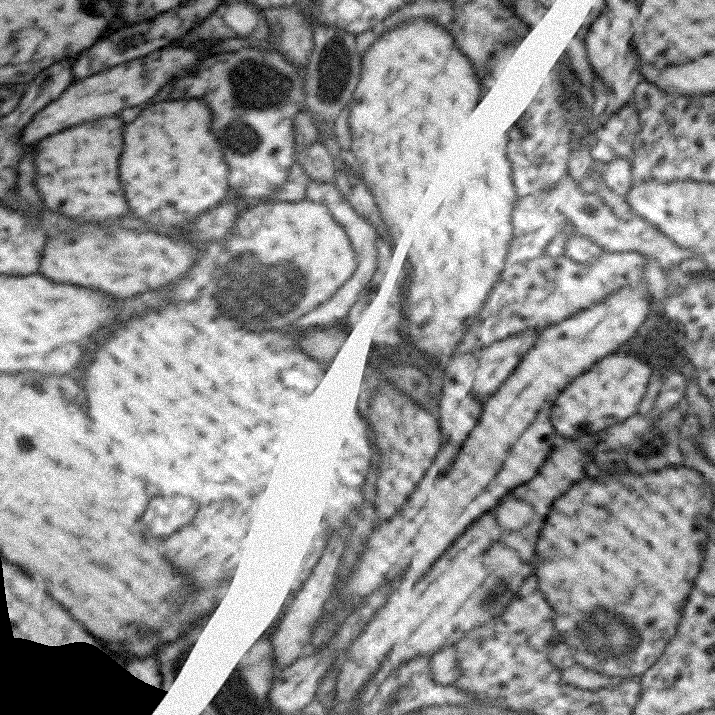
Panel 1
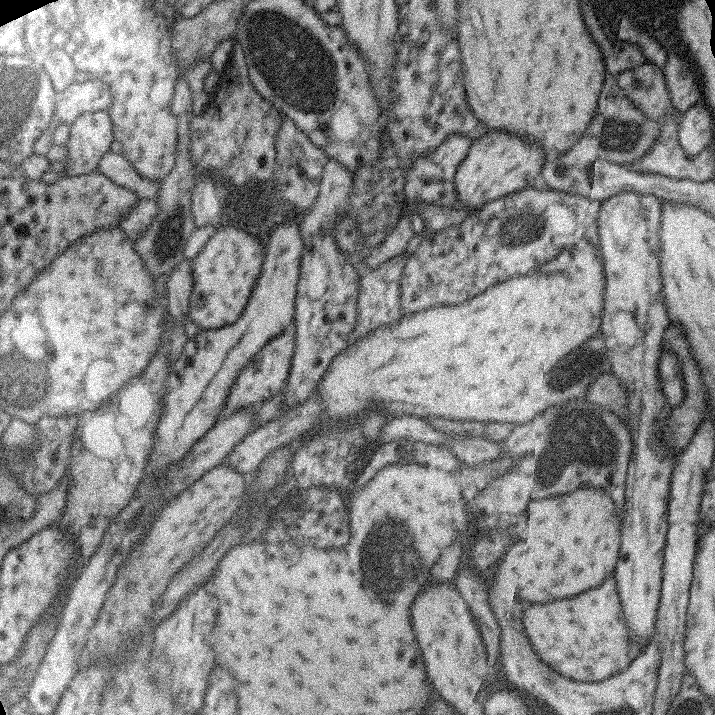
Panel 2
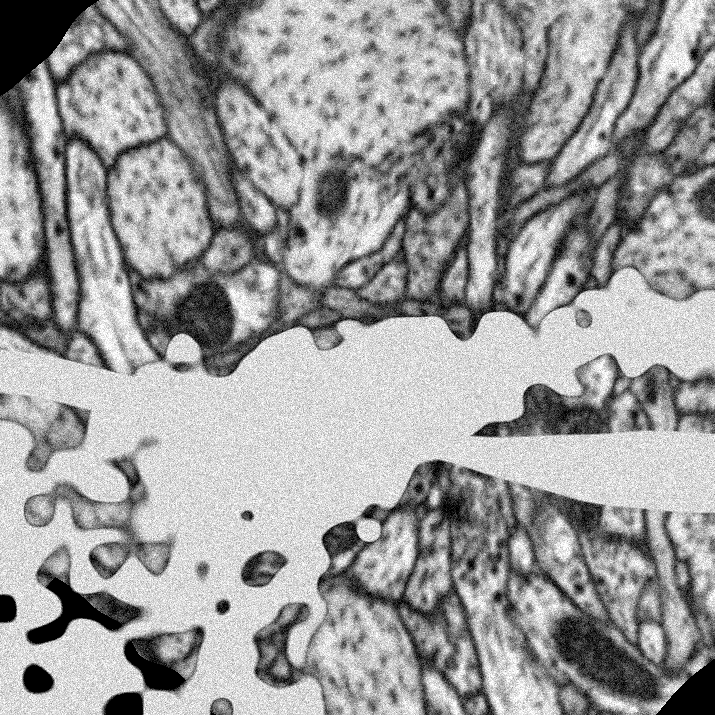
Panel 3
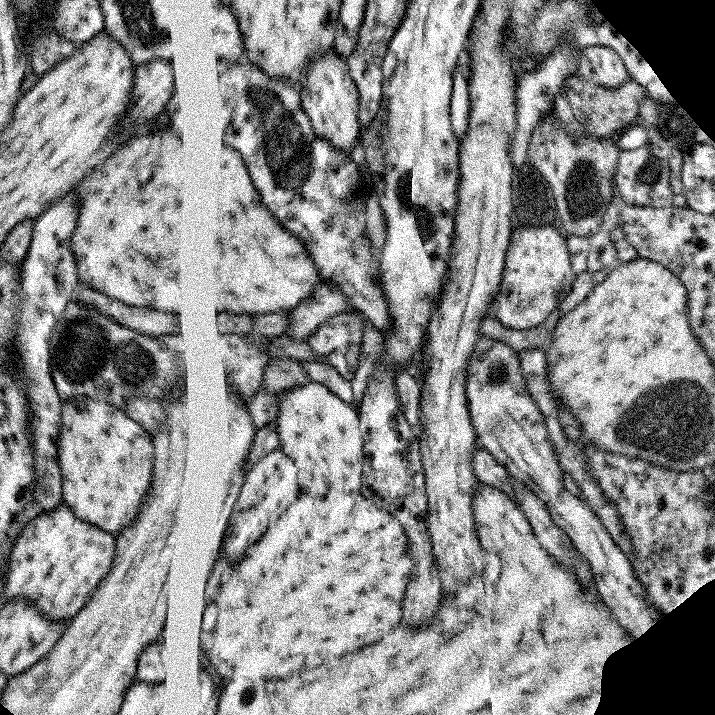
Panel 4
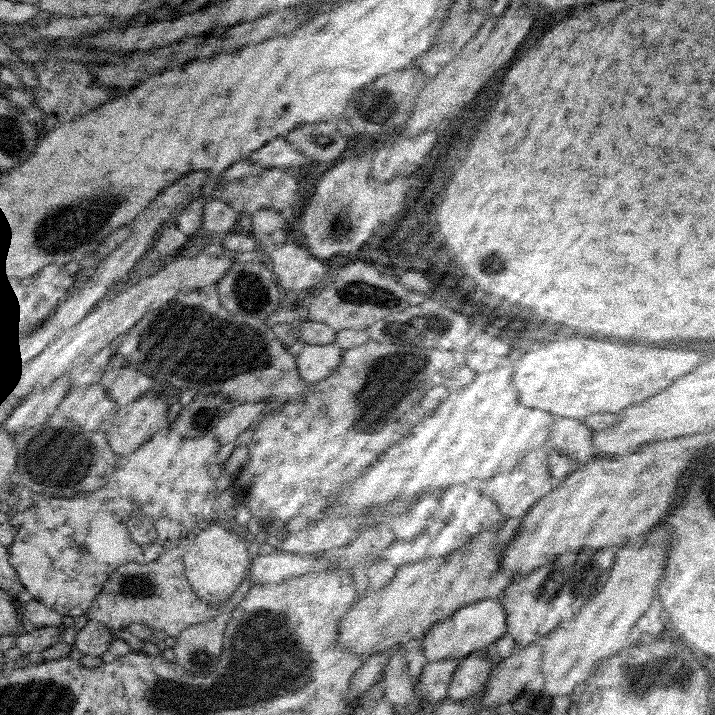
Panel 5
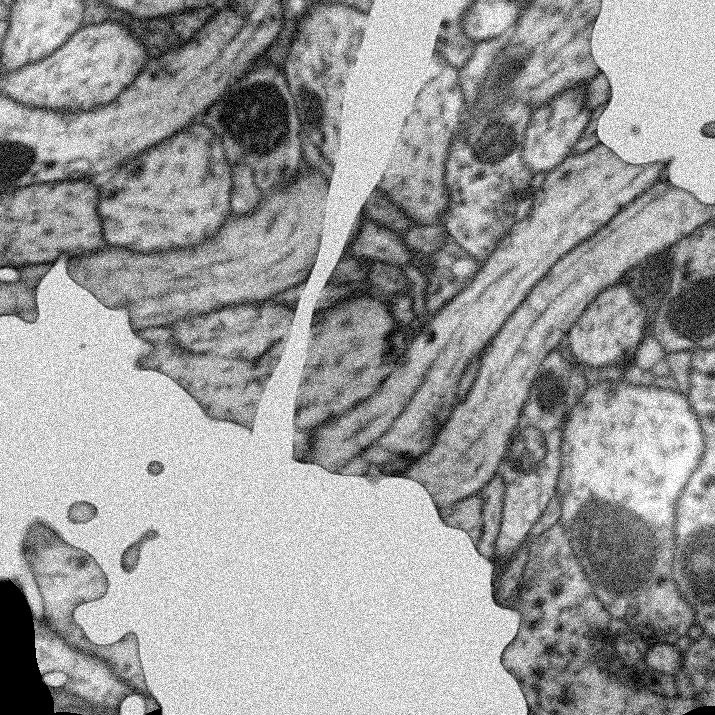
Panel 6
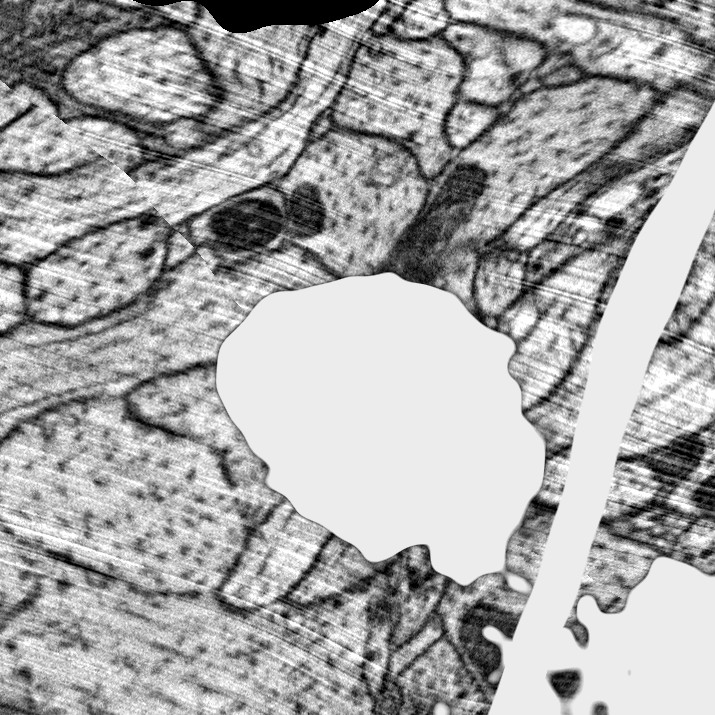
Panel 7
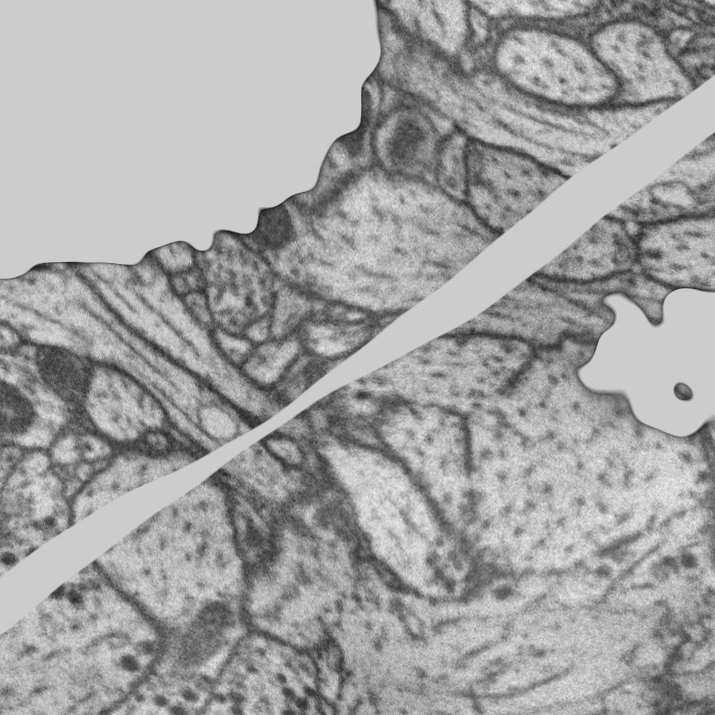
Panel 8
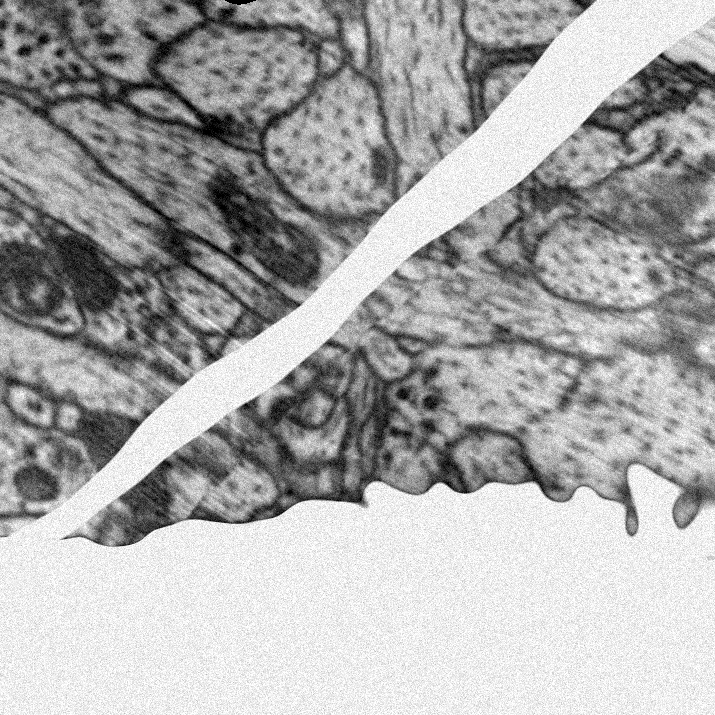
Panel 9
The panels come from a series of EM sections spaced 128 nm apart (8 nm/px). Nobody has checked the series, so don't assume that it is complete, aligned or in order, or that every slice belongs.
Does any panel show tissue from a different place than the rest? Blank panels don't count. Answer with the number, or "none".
5

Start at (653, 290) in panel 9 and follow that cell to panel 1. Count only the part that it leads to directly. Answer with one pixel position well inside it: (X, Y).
(168, 170)

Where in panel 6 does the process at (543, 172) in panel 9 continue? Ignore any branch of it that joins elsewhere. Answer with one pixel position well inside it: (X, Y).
(91, 68)

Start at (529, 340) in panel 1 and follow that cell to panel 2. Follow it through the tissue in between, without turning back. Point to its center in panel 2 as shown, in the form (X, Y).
(267, 377)

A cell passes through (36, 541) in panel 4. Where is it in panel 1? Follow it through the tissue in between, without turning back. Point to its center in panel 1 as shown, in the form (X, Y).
(74, 164)

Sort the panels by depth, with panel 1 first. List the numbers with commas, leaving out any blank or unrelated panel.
1, 2, 3, 4, 6, 7, 8, 9

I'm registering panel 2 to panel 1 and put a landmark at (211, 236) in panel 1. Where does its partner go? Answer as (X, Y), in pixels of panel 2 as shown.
(459, 580)

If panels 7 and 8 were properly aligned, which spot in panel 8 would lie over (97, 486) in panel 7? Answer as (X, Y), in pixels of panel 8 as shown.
(590, 447)

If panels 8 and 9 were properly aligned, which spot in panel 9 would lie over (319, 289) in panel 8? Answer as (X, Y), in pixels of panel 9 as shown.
(401, 327)

